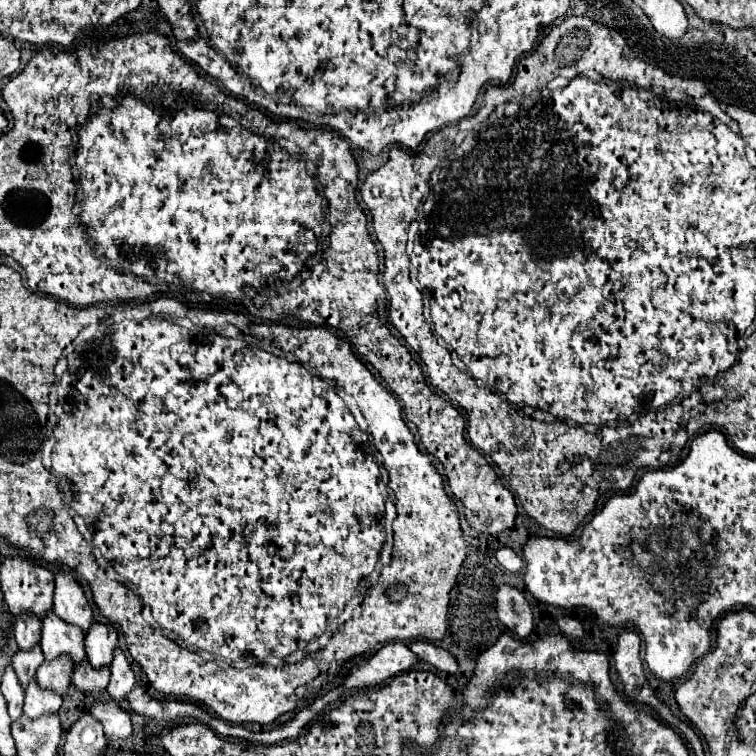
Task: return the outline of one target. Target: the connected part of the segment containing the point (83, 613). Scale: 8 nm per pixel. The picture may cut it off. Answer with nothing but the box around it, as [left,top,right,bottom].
[53,572,93,634]

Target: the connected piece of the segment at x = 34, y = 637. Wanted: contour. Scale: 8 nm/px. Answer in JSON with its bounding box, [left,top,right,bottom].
[15,620,41,652]

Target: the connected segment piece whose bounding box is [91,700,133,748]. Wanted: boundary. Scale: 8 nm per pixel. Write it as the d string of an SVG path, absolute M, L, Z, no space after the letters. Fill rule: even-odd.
M95 702L95 706L91 708L91 714L103 724L105 730L105 738L109 742L109 746L121 746L121 742L129 742L131 734L133 734L133 724L129 720L129 714L123 712L115 702Z

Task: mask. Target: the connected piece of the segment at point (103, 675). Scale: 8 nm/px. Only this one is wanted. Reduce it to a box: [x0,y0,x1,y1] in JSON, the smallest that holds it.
[73,664,109,698]

